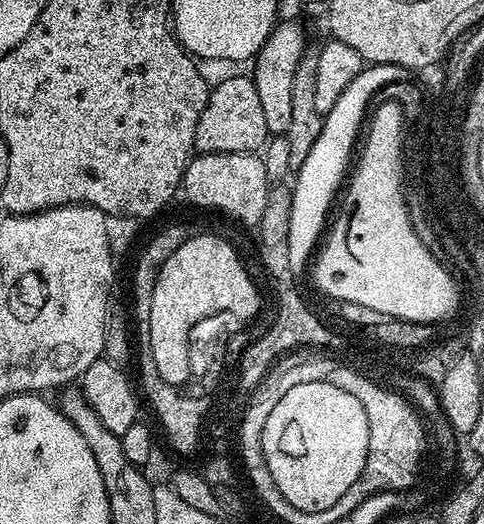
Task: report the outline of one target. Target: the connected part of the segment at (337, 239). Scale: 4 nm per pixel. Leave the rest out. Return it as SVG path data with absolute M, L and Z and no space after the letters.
M388 101L377 106L373 113L364 133L366 146L363 147L362 154L357 154L356 164L344 189L346 202L342 205L342 214L339 215L334 230L329 230L313 262L314 281L327 297L351 300L352 303L358 303L384 316L402 321L439 323L438 321L444 320L457 307L458 289L454 286L449 271L430 254L431 246L418 237L409 219L406 197L403 193L404 178L396 172L399 169L396 166L396 155L400 152L402 139L402 109L398 102Z

